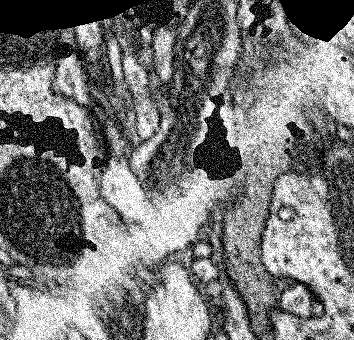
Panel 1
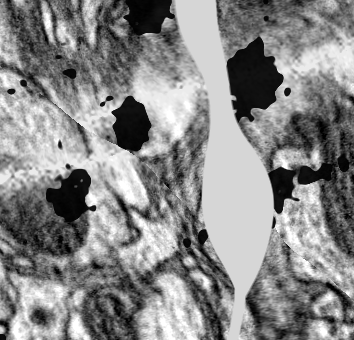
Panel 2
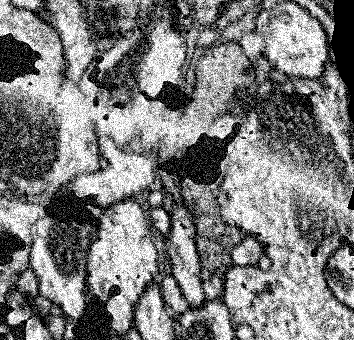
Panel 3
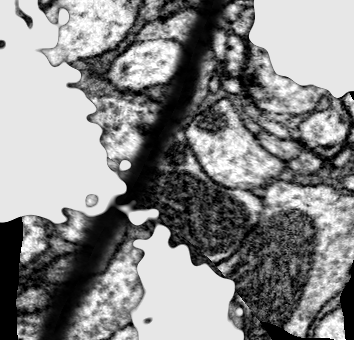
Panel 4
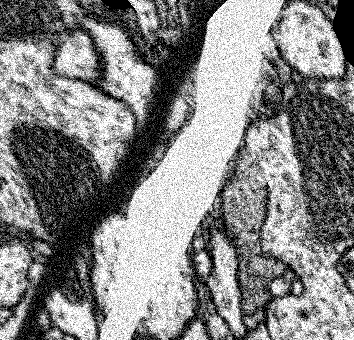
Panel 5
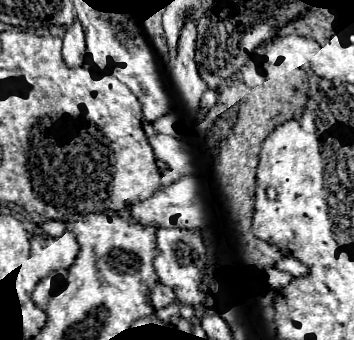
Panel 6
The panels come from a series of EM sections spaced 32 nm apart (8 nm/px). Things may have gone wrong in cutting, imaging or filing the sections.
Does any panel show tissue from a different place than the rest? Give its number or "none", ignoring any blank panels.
4

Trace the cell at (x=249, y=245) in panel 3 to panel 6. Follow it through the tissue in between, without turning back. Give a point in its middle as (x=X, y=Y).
(x=278, y=280)

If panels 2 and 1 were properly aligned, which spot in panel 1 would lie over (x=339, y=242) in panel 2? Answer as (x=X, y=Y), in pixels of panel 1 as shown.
(x=348, y=267)

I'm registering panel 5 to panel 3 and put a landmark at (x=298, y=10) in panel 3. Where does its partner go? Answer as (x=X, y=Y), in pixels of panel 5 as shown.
(x=310, y=9)

